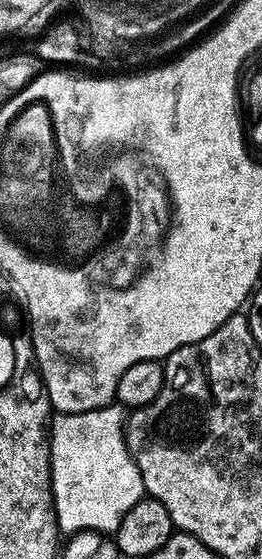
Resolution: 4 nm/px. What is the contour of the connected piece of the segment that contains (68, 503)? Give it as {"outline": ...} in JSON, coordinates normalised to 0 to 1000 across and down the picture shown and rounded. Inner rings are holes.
{"outline":[[[424,721],[366,735],[302,739],[206,739],[183,753],[191,785],[191,877],[206,887],[206,912],[221,945],[240,955],[401,953],[431,955],[458,943],[473,921],[538,896],[557,873],[527,830],[481,798],[489,739],[469,726]]]}

